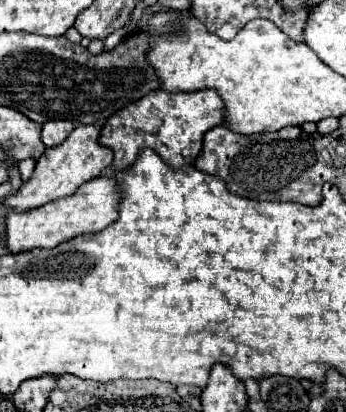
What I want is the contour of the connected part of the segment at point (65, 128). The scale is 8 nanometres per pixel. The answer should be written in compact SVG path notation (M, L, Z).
M47 121L43 125L43 143L45 147L53 147L55 143L63 141L73 129L71 121Z

